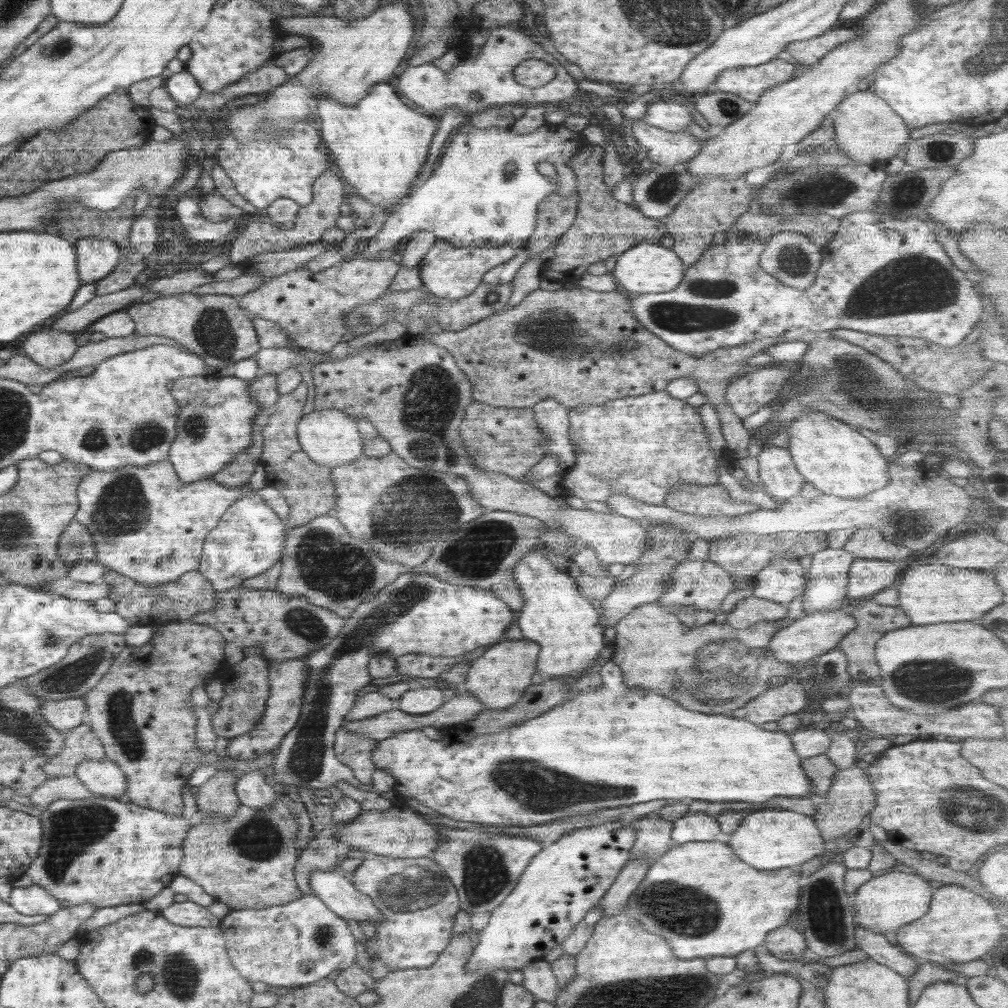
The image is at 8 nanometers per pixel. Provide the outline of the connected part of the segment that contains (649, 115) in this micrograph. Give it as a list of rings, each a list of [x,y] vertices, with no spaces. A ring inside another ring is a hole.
[[[652,101],[646,109],[643,121],[650,122],[652,126],[663,128],[668,132],[690,131],[693,122],[694,108],[686,108],[679,102]]]

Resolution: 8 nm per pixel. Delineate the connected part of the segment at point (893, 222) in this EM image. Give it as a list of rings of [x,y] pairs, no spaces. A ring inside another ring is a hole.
[[[858,211],[848,214],[839,222],[839,230],[834,239],[828,245],[821,248],[823,260],[816,272],[814,284],[806,290],[790,287],[770,276],[759,266],[759,259],[762,251],[765,249],[764,242],[760,240],[752,240],[752,238],[744,238],[744,234],[728,234],[728,240],[724,238],[724,234],[717,234],[713,240],[713,244],[706,247],[701,254],[700,260],[686,266],[684,278],[676,288],[666,292],[644,293],[630,300],[631,311],[634,313],[636,320],[654,335],[658,336],[666,345],[672,348],[690,353],[695,357],[709,353],[718,348],[730,348],[730,346],[742,346],[748,342],[756,342],[762,338],[786,338],[786,341],[798,341],[812,343],[817,339],[818,334],[823,331],[834,331],[836,329],[850,329],[870,334],[882,336],[906,336],[911,338],[920,338],[942,347],[954,347],[960,345],[966,336],[970,334],[970,330],[974,328],[974,324],[980,320],[982,314],[982,298],[980,294],[976,294],[974,290],[974,282],[970,278],[966,278],[966,274],[956,269],[951,262],[951,258],[945,253],[944,247],[939,243],[935,234],[930,230],[924,220],[919,216],[911,217],[907,220],[898,220],[888,216],[880,215],[872,211]]]

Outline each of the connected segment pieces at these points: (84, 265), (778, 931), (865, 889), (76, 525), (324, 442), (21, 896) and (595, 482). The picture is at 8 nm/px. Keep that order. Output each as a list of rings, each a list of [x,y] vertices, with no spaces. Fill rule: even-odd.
[[[88,237],[73,245],[77,250],[78,278],[86,284],[109,277],[110,270],[114,270],[121,259],[118,254],[120,244],[109,240]]]
[[[786,924],[769,932],[764,943],[769,954],[784,962],[798,960],[808,952],[805,936]]]
[[[889,870],[874,875],[853,894],[853,919],[856,925],[860,924],[872,932],[895,931],[926,914],[934,891],[928,880],[912,873]]]
[[[76,519],[70,522],[59,541],[59,555],[69,568],[78,561],[94,561],[98,540]]]
[[[336,410],[312,411],[304,415],[297,424],[297,439],[301,449],[314,462],[324,466],[337,467],[359,460],[363,454],[363,442],[360,431],[358,430],[357,419],[351,415]]]
[[[33,884],[26,887],[13,887],[9,898],[10,906],[13,906],[20,914],[50,915],[62,908],[60,901],[45,888]]]
[[[665,390],[637,397],[617,398],[600,406],[573,407],[569,411],[569,425],[568,436],[576,460],[562,475],[564,496],[576,496],[584,502],[606,502],[613,494],[621,492],[634,500],[660,506],[665,504],[670,488],[678,483],[702,486],[719,483],[718,466],[722,460],[710,446],[699,409],[686,401],[672,398]]]

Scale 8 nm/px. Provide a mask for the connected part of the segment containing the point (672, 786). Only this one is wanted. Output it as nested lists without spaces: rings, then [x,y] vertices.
[[[609,660],[604,664],[600,674],[602,685],[598,688],[584,685],[580,693],[574,695],[566,704],[556,706],[556,708],[552,708],[552,710],[548,710],[548,712],[544,712],[544,714],[540,714],[532,720],[526,720],[524,724],[512,725],[495,733],[478,734],[478,736],[470,737],[467,740],[462,740],[462,742],[453,738],[446,729],[442,729],[440,740],[427,738],[426,734],[420,729],[405,730],[399,732],[398,736],[380,741],[380,744],[372,750],[372,755],[374,755],[371,758],[372,762],[376,769],[385,769],[394,777],[393,790],[396,790],[402,796],[410,796],[410,798],[418,800],[420,804],[429,806],[433,811],[453,820],[497,826],[498,828],[524,828],[525,826],[542,825],[554,820],[586,815],[606,808],[619,808],[619,806],[630,806],[631,804],[658,799],[668,799],[673,802],[683,798],[710,802],[764,802],[764,800],[773,800],[775,796],[814,796],[810,779],[800,766],[802,758],[796,755],[794,745],[792,745],[792,736],[786,731],[768,731],[748,720],[735,717],[728,718],[724,714],[714,714],[714,716],[698,714],[698,712],[680,708],[674,700],[664,698],[660,694],[654,694],[654,692],[646,694],[642,688],[630,690],[630,688],[624,686],[624,682],[622,682],[623,673],[614,660]]]

